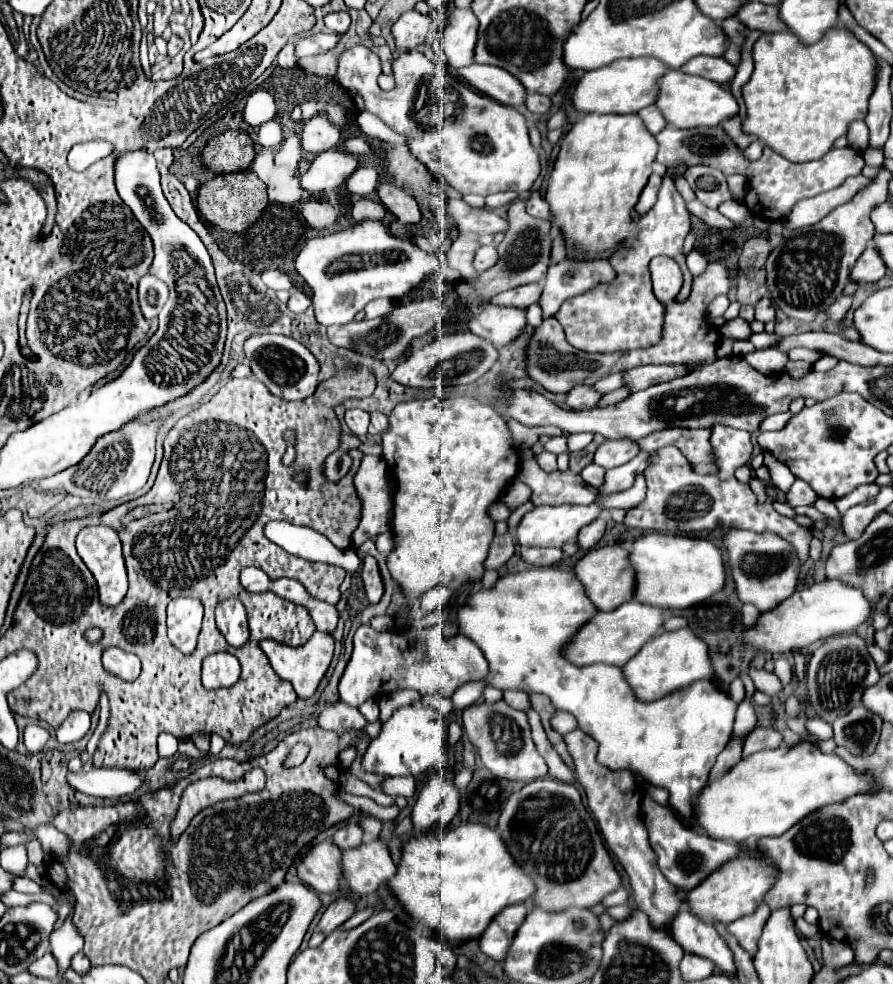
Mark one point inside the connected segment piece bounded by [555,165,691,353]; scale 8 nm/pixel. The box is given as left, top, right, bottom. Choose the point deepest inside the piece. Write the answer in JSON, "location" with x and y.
{"location":[624,314]}

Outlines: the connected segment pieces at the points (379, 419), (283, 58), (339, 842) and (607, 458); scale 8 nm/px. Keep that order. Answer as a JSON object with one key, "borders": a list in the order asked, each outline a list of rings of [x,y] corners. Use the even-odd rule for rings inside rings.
{"borders":[[[[373,411],[371,413],[371,423],[369,423],[369,435],[379,435],[387,429],[387,415]]],[[[285,45],[277,56],[277,64],[282,69],[290,69],[297,65],[293,57],[293,45]]],[[[349,821],[345,823],[343,827],[339,827],[333,835],[333,843],[345,851],[345,849],[351,849],[351,847],[359,847],[363,843],[363,829],[359,823],[355,821]]],[[[629,439],[605,441],[595,451],[595,463],[605,467],[605,469],[613,469],[613,467],[619,467],[619,465],[631,461],[639,451],[641,451],[639,445],[635,441],[629,441]]]]}

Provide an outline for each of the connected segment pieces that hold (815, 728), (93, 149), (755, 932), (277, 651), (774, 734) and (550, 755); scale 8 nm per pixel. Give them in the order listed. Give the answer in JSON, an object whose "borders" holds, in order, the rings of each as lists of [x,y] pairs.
{"borders":[[[[820,718],[807,719],[806,727],[810,733],[816,735],[821,740],[826,740],[833,736],[831,725]]],[[[91,141],[91,143],[81,143],[75,145],[69,153],[69,165],[75,171],[83,171],[87,169],[91,163],[95,163],[101,157],[107,157],[111,153],[111,143],[107,141]]],[[[761,903],[759,909],[753,911],[751,915],[745,915],[727,925],[727,933],[733,935],[751,957],[757,953],[757,941],[761,937],[761,931],[763,931],[763,925],[765,925],[769,913],[771,913],[771,909],[765,903]]],[[[315,631],[313,637],[303,647],[297,647],[297,649],[279,645],[275,641],[259,641],[259,647],[271,661],[271,667],[275,669],[275,673],[281,679],[289,681],[299,697],[311,697],[315,693],[315,689],[317,689],[319,681],[323,679],[323,675],[331,663],[331,657],[333,657],[333,637],[327,633],[319,633],[319,631]]],[[[755,727],[745,745],[743,745],[743,755],[753,755],[757,751],[765,751],[765,749],[777,749],[783,745],[783,735],[773,729],[773,727]]],[[[531,709],[527,713],[529,717],[529,725],[531,725],[531,733],[533,733],[533,741],[535,741],[535,747],[537,751],[541,753],[541,757],[547,761],[547,767],[549,767],[549,775],[559,779],[559,781],[565,781],[565,783],[573,783],[573,771],[563,763],[563,759],[559,757],[559,753],[553,749],[553,745],[549,743],[547,739],[547,733],[541,725],[541,717],[537,717],[537,713]]]]}

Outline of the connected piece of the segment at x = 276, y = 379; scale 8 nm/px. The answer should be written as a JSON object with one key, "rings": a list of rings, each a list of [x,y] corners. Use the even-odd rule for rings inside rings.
{"rings":[[[251,335],[245,345],[245,359],[249,361],[251,373],[255,379],[259,379],[273,395],[285,399],[285,401],[297,401],[305,399],[315,393],[319,383],[319,363],[313,357],[313,353],[301,345],[299,341],[285,337],[285,335]]]}

